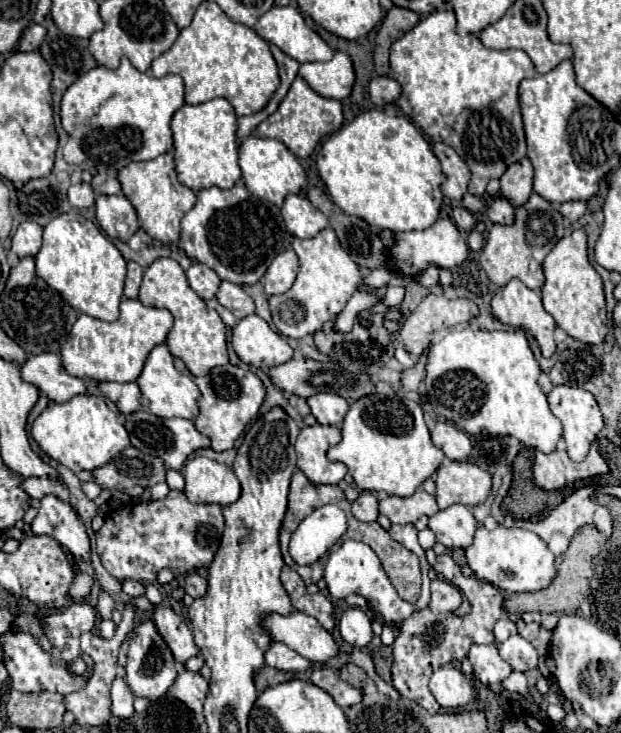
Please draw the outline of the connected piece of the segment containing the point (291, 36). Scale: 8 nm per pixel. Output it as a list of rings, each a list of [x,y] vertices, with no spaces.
[[[290,5],[272,7],[258,19],[254,31],[268,43],[280,47],[298,63],[330,61],[334,55],[326,41],[316,31],[312,31],[302,15]]]

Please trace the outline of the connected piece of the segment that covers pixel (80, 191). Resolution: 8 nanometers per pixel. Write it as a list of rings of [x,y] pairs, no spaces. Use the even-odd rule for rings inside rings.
[[[78,183],[68,189],[68,201],[72,207],[78,207],[78,209],[92,207],[96,201],[96,193],[92,191],[92,187],[88,183]]]

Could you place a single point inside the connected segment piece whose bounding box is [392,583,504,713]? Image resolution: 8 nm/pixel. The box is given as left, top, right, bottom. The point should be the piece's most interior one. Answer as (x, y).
(428, 639)

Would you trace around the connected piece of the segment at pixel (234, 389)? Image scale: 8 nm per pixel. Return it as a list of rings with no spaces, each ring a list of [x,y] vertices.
[[[228,363],[222,367],[214,367],[210,373],[202,375],[202,377],[194,377],[194,383],[202,391],[202,397],[198,401],[200,413],[194,419],[196,429],[200,433],[204,433],[206,437],[210,437],[210,441],[212,441],[210,447],[214,451],[232,449],[236,439],[244,433],[246,425],[258,415],[258,409],[260,409],[262,401],[266,399],[266,389],[264,389],[260,377],[256,377],[248,369]]]

